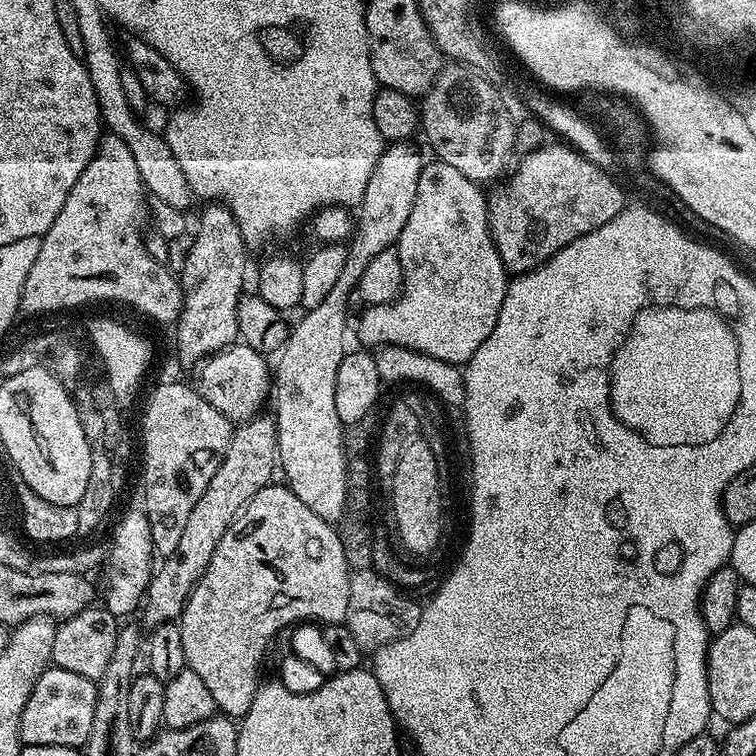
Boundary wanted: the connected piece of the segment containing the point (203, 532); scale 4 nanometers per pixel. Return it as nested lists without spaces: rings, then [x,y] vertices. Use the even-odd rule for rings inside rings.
[[[261,414],[237,423],[230,438],[230,446],[226,446],[226,454],[214,478],[210,478],[206,490],[202,490],[202,498],[198,498],[194,511],[190,513],[178,547],[174,549],[174,554],[163,557],[161,564],[164,565],[161,568],[159,565],[152,573],[142,601],[145,625],[179,621],[194,586],[202,574],[206,574],[206,566],[210,566],[210,558],[214,558],[214,550],[218,550],[218,542],[222,542],[226,530],[230,530],[254,494],[273,483],[275,476],[272,475],[277,475],[277,472],[275,419],[271,415]]]

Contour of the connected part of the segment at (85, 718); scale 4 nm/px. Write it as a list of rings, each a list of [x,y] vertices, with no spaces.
[[[49,666],[34,682],[34,690],[30,690],[30,698],[26,698],[26,706],[20,715],[20,743],[34,746],[74,746],[80,748],[88,740],[90,726],[94,723],[94,702],[96,701],[97,681],[82,678],[82,674],[74,674],[70,670],[62,670]]]

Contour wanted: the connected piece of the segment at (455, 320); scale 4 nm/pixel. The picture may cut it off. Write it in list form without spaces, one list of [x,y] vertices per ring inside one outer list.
[[[435,158],[429,160],[429,164],[427,161],[421,167],[420,177],[418,178],[418,194],[414,198],[414,210],[410,210],[410,219],[407,220],[406,227],[402,229],[398,245],[404,286],[401,288],[399,296],[392,303],[374,304],[363,309],[365,312],[364,317],[360,320],[360,340],[364,343],[361,345],[372,350],[385,346],[409,348],[415,352],[432,356],[435,360],[440,360],[444,364],[463,366],[468,363],[469,358],[474,354],[474,350],[478,350],[478,346],[482,346],[482,342],[486,342],[486,338],[490,338],[490,330],[494,330],[494,326],[498,322],[498,314],[502,310],[504,299],[508,293],[510,276],[509,273],[504,271],[504,263],[492,241],[492,231],[488,225],[488,203],[485,189],[480,189],[483,187],[477,181],[466,178],[466,174],[462,174],[455,166],[450,166],[450,162],[442,162]]]

